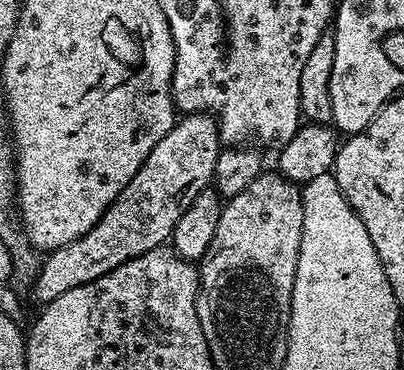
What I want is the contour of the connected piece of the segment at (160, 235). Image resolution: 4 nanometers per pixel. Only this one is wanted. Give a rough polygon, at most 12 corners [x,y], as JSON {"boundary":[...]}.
{"boundary":[[210,113],[184,114],[97,225],[50,252],[39,305],[171,239],[208,190]]}

